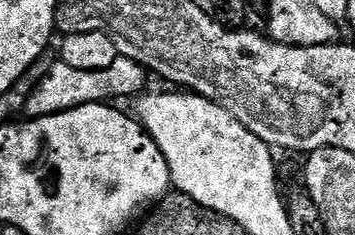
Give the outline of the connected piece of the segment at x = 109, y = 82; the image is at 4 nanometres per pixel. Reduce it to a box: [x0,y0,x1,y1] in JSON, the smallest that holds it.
[24,57,148,118]

